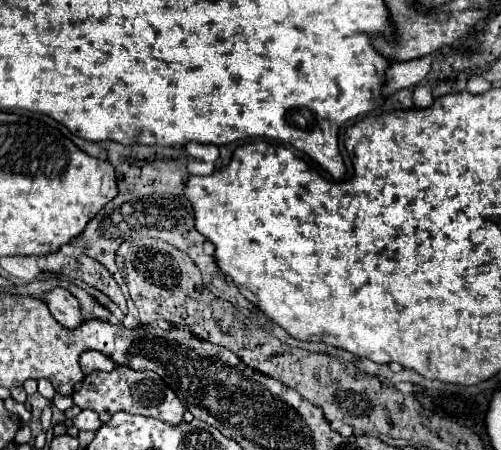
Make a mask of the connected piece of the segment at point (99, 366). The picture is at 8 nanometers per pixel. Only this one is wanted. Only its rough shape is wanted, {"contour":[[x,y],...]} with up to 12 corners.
{"contour":[[92,350],[82,354],[84,374],[114,368],[108,356]]}

